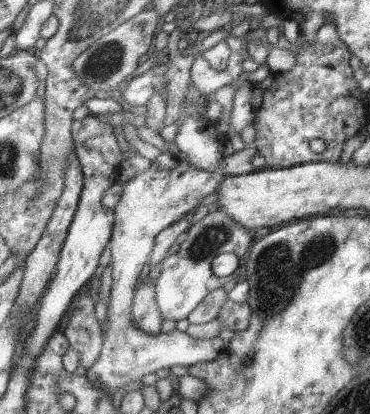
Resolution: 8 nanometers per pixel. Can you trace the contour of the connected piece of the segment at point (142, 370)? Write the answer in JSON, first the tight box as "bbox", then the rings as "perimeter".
{"bbox":[86,162,224,396],"perimeter":[[[178,162],[175,169],[162,169],[152,166],[138,172],[123,184],[120,200],[113,209],[113,225],[110,240],[112,270],[109,300],[106,306],[106,320],[102,326],[102,345],[98,356],[86,369],[86,379],[100,383],[110,396],[122,386],[130,388],[132,382],[140,380],[144,374],[158,368],[170,366],[190,366],[198,362],[214,360],[224,349],[219,337],[211,340],[195,340],[185,332],[173,329],[169,332],[148,334],[132,324],[130,303],[138,274],[148,262],[154,239],[158,232],[174,224],[182,217],[191,214],[205,196],[217,193],[224,175],[220,172],[206,172],[194,168],[188,162]]]}

